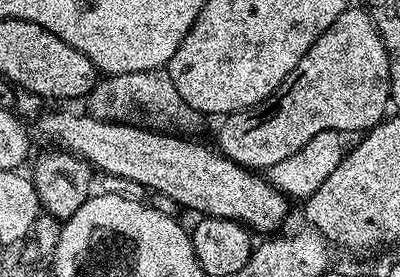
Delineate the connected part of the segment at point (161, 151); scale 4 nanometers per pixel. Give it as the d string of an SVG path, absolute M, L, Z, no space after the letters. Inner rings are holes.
M48 112L34 124L37 137L59 142L59 147L73 152L103 175L117 175L140 183L144 190L157 192L201 217L217 216L236 220L253 233L272 234L288 216L289 197L255 171L240 167L235 159L219 151L195 144L194 139L180 134L167 136L148 128L135 128L132 122L99 120L89 114ZM37 132L37 133L36 133ZM186 139L186 140L183 140ZM273 231L273 232L272 232Z

